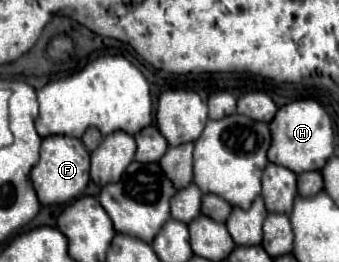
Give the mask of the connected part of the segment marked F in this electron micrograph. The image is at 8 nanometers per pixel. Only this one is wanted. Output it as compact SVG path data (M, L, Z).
M46 136L42 138L40 162L32 168L30 180L42 204L66 204L82 194L90 180L90 154L82 140L70 136Z

